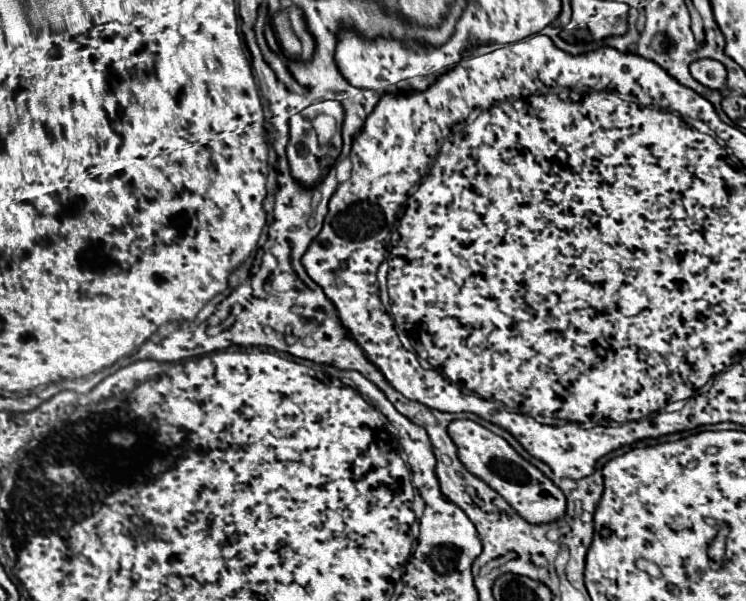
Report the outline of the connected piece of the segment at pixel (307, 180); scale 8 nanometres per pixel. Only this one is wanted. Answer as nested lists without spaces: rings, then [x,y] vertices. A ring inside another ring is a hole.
[[[323,100],[323,102],[311,104],[311,106],[307,106],[305,110],[301,110],[301,112],[297,112],[297,114],[291,116],[291,120],[289,120],[291,132],[289,132],[289,144],[287,144],[287,158],[289,158],[291,174],[293,174],[295,180],[303,182],[305,186],[313,186],[313,184],[317,182],[317,178],[325,176],[327,168],[329,168],[329,166],[335,162],[335,158],[339,156],[341,124],[343,124],[343,106],[341,106],[341,102],[337,102],[337,100]],[[317,114],[329,114],[329,116],[333,116],[333,118],[337,120],[337,132],[335,132],[335,136],[333,136],[325,146],[319,146],[317,134],[315,134],[313,126],[311,126],[311,122],[313,122],[313,118],[315,118]]]

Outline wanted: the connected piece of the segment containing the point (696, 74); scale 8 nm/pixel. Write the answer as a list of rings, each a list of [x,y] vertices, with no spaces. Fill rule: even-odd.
[[[699,60],[691,66],[691,74],[695,80],[699,80],[701,84],[705,84],[707,88],[713,90],[721,90],[723,96],[727,96],[729,92],[725,90],[725,78],[727,78],[727,70],[721,62],[717,60]]]

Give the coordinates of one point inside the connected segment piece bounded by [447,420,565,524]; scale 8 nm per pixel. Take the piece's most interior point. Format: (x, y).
(490, 458)

